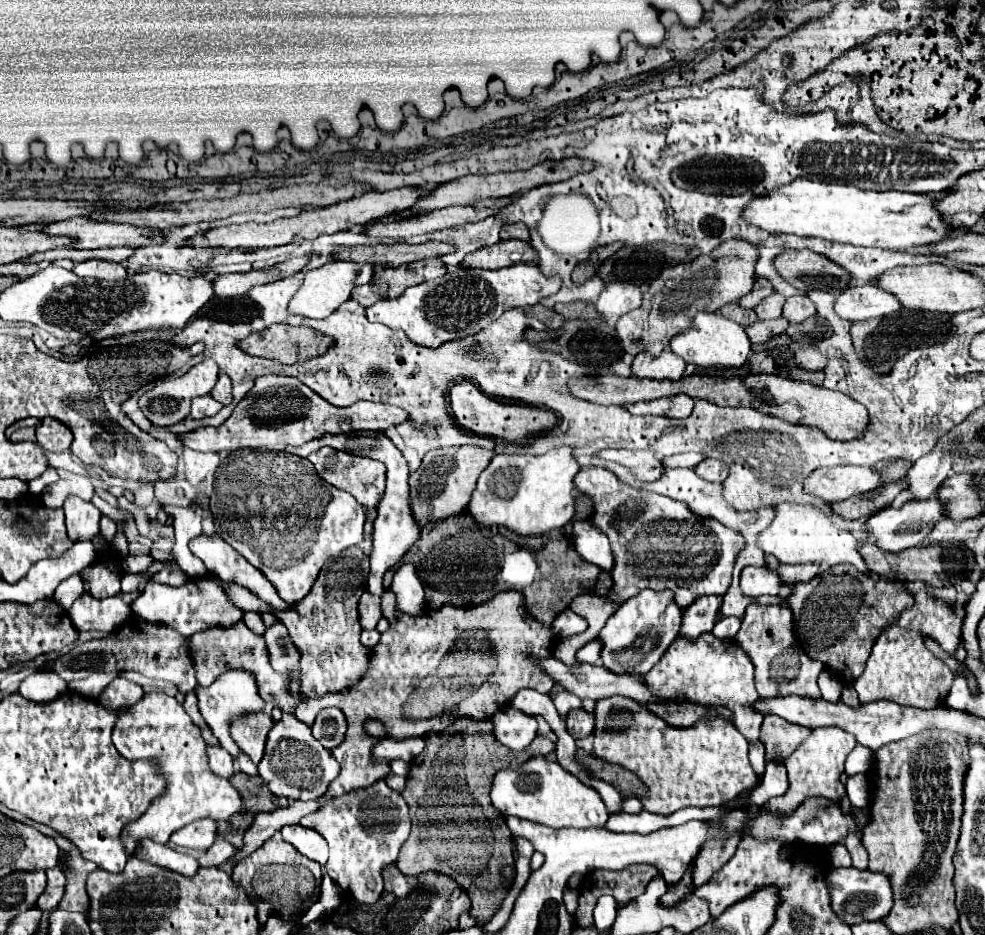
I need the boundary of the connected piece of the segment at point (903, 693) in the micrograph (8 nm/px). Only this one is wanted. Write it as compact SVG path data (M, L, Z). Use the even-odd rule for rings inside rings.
M922 588L920 592L916 592L914 606L904 610L898 622L886 628L878 636L862 676L854 682L854 690L858 692L860 702L868 704L876 700L892 700L904 706L918 706L918 708L936 708L944 704L946 694L950 692L954 674L942 660L938 660L924 646L922 636L924 634L932 636L934 640L940 642L940 646L946 652L954 654L960 640L960 628L962 628L962 620L958 618L956 610L934 600L928 594L928 588Z

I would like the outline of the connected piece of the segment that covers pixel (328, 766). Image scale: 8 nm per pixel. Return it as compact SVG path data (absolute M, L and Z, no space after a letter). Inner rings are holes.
M282 714L282 718L272 726L268 734L264 758L258 764L258 774L270 792L276 796L286 796L290 800L314 800L326 792L328 784L338 776L338 772L338 762L312 736L310 726L292 714Z

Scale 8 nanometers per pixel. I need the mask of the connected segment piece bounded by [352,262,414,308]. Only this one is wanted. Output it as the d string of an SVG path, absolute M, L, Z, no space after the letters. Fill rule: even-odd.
M414 262L402 264L398 268L376 270L372 282L354 288L352 300L362 304L364 308L368 308L368 306L376 304L378 300L400 296L406 288L410 288L410 266L414 266Z

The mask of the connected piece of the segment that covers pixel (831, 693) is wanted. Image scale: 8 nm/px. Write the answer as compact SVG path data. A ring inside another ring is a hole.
M824 670L818 678L818 684L820 684L820 692L822 692L822 698L830 700L830 702L840 702L840 692L842 692L842 682L836 680L828 670Z

